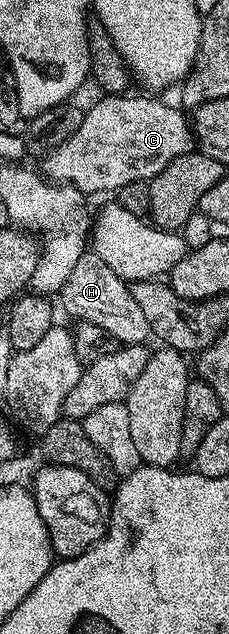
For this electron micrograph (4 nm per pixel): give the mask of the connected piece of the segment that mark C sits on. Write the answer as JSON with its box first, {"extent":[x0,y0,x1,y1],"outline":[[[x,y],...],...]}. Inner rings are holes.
{"extent":[43,95,193,194],"outline":[[[101,95],[101,100],[92,109],[89,107],[85,111],[82,126],[78,126],[78,130],[74,130],[74,134],[70,134],[70,138],[66,138],[62,146],[43,157],[43,175],[57,184],[73,184],[78,191],[85,194],[115,193],[130,182],[152,180],[163,168],[170,166],[174,158],[193,151],[192,126],[189,117],[179,107],[171,108],[170,105],[163,104],[160,100],[151,100],[148,96],[130,95]]]}

